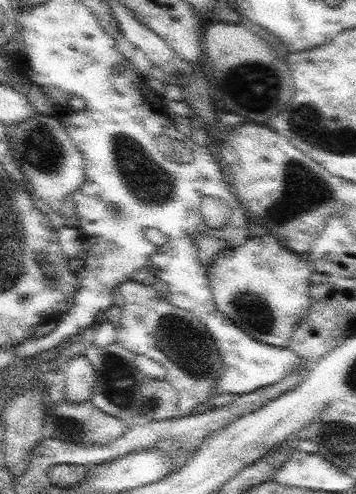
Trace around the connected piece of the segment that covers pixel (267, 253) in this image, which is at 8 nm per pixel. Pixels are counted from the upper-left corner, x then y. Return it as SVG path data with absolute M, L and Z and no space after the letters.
M265 234L263 237L251 235L242 246L219 251L209 265L209 284L219 311L231 318L235 325L249 335L273 347L287 346L299 321L311 309L309 293L312 275L313 266L309 263L308 256L305 253L293 253L273 234Z

